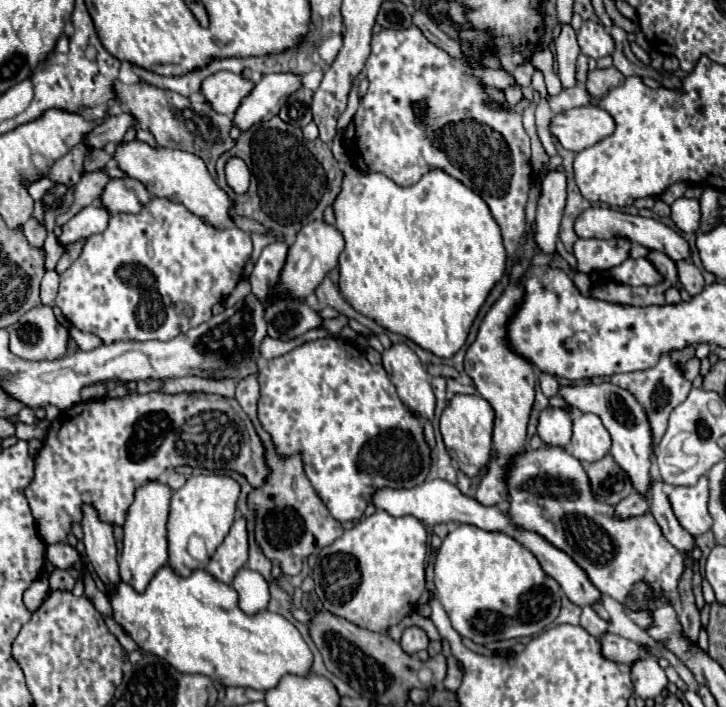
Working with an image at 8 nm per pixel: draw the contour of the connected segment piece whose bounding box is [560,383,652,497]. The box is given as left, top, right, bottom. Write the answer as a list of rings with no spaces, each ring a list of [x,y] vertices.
[[[600,383],[600,387],[560,387],[560,395],[568,401],[570,407],[580,409],[582,413],[594,413],[602,419],[612,437],[610,455],[624,469],[624,473],[632,481],[634,491],[638,491],[642,497],[648,497],[648,491],[652,487],[652,431],[644,407],[632,397],[632,393],[612,383]]]

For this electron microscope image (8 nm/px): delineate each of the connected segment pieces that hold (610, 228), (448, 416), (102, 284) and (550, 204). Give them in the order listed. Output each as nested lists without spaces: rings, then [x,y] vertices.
[[[590,207],[586,209],[576,221],[574,221],[574,233],[578,237],[614,237],[614,235],[622,235],[632,239],[634,243],[640,243],[652,251],[662,251],[666,253],[672,261],[680,261],[680,259],[690,259],[690,247],[688,243],[670,227],[662,225],[656,219],[644,219],[638,215],[628,215],[622,211],[614,211],[610,207]]]
[[[460,393],[454,395],[440,417],[440,433],[444,437],[446,449],[452,461],[458,465],[458,469],[466,473],[470,479],[478,477],[490,459],[492,427],[494,427],[492,407],[480,395],[460,395]]]
[[[152,197],[148,205],[142,207],[140,213],[136,215],[128,215],[128,213],[116,213],[110,217],[108,221],[108,227],[104,233],[98,233],[98,235],[92,235],[86,239],[86,245],[82,249],[82,255],[60,275],[60,291],[56,295],[56,305],[60,307],[62,315],[80,331],[86,331],[86,333],[94,333],[98,335],[104,343],[114,343],[114,341],[150,341],[150,339],[158,339],[158,341],[168,341],[184,331],[188,331],[192,325],[200,325],[204,321],[208,321],[212,317],[210,309],[212,305],[224,301],[232,291],[234,287],[238,285],[238,281],[242,279],[242,271],[244,271],[244,265],[248,261],[248,257],[252,255],[252,239],[248,233],[244,233],[242,229],[234,227],[234,225],[228,225],[224,229],[216,229],[212,225],[208,225],[204,219],[200,219],[198,215],[190,213],[184,205],[180,203],[174,203],[170,199],[160,199],[160,197]]]
[[[552,169],[542,179],[542,193],[538,199],[538,213],[534,223],[534,241],[546,255],[556,253],[556,237],[560,217],[566,205],[566,175]]]

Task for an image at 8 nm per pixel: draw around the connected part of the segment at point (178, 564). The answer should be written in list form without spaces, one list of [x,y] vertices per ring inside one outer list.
[[[194,475],[186,481],[182,489],[174,491],[168,513],[168,555],[170,555],[170,565],[178,575],[188,577],[202,565],[186,553],[186,543],[192,535],[202,535],[206,539],[208,557],[218,549],[218,545],[228,535],[230,525],[234,521],[238,495],[240,495],[240,485],[234,479],[222,475]]]

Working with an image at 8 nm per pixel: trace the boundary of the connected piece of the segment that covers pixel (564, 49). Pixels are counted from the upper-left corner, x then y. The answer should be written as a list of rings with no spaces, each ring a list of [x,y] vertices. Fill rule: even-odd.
[[[562,25],[560,37],[556,43],[556,61],[558,61],[558,77],[564,89],[574,87],[576,81],[576,57],[580,55],[580,47],[576,41],[576,33],[570,25]]]

